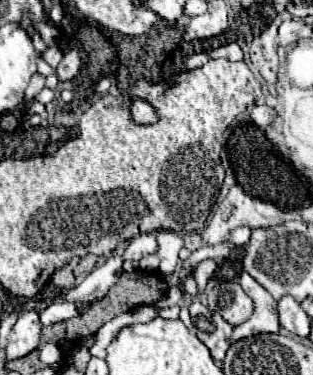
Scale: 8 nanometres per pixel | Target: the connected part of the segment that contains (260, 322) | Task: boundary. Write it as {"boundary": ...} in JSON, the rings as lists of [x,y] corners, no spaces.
{"boundary":[[[246,271],[240,273],[240,285],[252,297],[254,313],[246,323],[234,327],[232,339],[238,341],[248,335],[278,333],[280,323],[278,323],[278,313],[276,313],[276,301],[272,299],[272,295],[268,295],[268,291],[264,291],[264,287],[260,287],[260,283],[256,283],[256,279],[252,279]]]}

